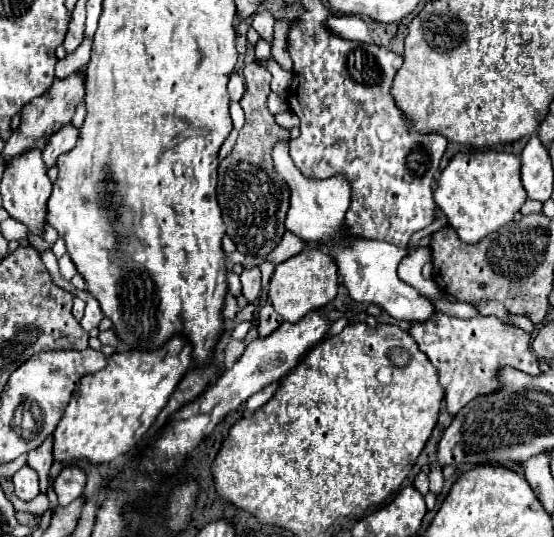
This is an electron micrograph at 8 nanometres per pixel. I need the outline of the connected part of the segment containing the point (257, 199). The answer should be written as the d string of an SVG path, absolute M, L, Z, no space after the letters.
M249 63L243 69L245 75L245 93L241 97L241 107L245 111L245 125L239 131L233 151L219 163L219 185L217 201L223 211L225 233L237 245L237 251L243 255L265 257L283 237L283 219L289 209L289 189L285 181L275 173L271 159L271 145L277 139L289 139L289 131L281 129L273 115L267 111L267 95L271 73L257 63Z

